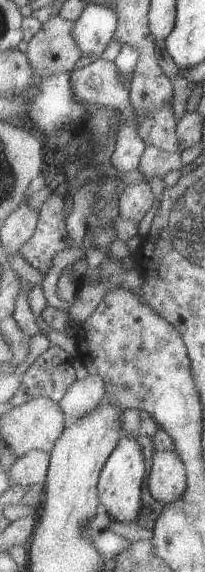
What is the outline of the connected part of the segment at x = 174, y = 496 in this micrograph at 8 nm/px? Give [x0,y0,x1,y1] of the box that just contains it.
[145,450,188,504]

